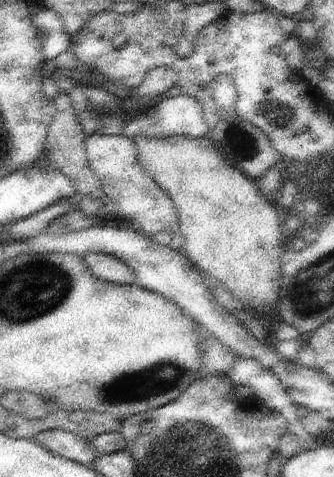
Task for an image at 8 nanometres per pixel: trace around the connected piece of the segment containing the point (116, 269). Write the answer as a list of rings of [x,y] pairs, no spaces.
[[[100,252],[83,255],[89,270],[98,279],[115,283],[116,285],[132,285],[137,281],[134,271],[127,263],[110,254]]]

